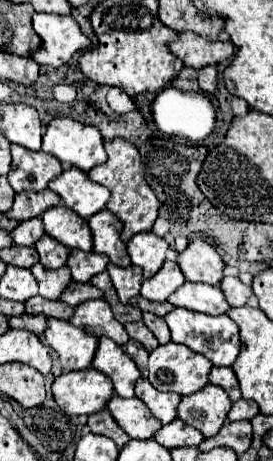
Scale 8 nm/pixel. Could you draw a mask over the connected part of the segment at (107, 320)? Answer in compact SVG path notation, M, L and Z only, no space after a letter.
M93 299L93 301L85 301L85 303L77 305L69 323L85 329L87 333L91 333L95 337L107 335L117 345L125 345L129 341L125 327L113 317L109 303L105 303L103 299Z

